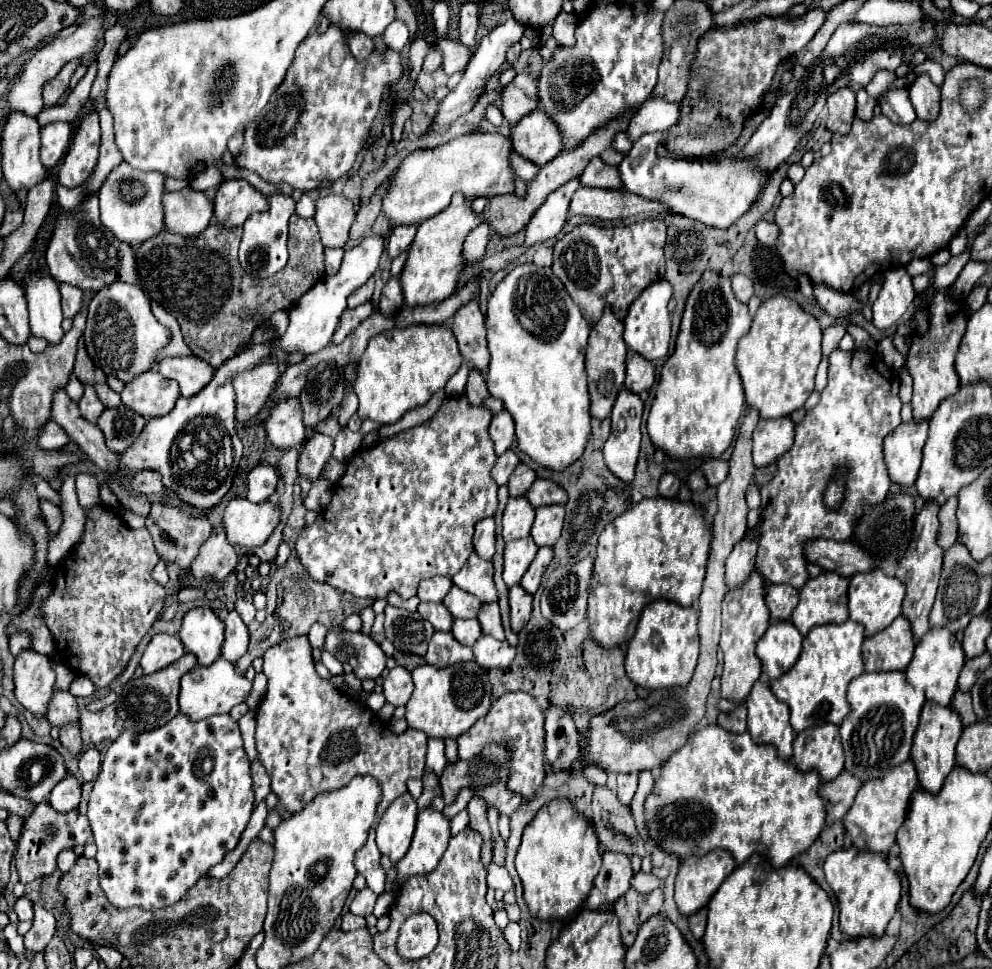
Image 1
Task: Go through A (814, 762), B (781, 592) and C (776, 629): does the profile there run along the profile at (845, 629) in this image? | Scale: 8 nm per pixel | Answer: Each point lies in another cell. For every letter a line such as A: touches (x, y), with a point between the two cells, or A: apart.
A: touches (818, 725)
B: apart
C: touches (792, 665)

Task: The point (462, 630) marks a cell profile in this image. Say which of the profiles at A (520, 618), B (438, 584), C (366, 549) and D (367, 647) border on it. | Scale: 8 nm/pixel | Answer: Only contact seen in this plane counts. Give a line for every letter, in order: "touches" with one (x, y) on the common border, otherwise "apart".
A: apart
B: apart
C: apart
D: apart

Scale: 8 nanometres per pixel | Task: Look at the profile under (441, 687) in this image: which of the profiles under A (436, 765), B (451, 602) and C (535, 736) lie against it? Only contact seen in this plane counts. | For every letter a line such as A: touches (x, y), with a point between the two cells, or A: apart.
A: touches (436, 737)
B: apart
C: touches (477, 720)

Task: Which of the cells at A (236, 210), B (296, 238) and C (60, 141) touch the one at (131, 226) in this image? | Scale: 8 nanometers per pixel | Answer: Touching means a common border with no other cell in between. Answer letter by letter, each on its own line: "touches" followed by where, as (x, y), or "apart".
A: apart
B: touches (149, 238)
C: apart

